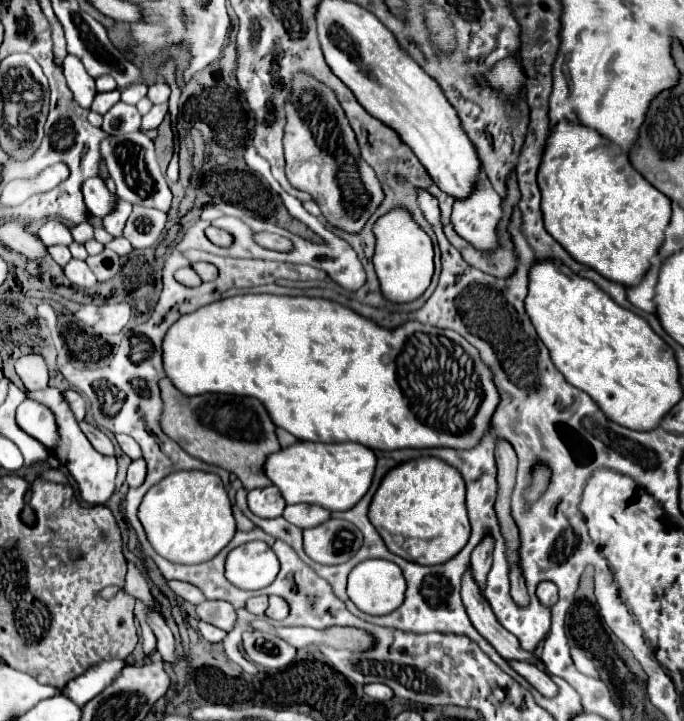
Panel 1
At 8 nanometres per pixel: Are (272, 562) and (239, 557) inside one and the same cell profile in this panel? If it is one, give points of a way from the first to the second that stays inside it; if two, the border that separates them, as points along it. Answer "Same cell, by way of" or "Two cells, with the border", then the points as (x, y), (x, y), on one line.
Same cell, by way of (256, 561)

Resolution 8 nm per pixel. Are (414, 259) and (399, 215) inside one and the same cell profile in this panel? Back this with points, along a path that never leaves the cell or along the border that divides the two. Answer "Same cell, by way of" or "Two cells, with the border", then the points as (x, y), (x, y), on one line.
Same cell, by way of (397, 237)

